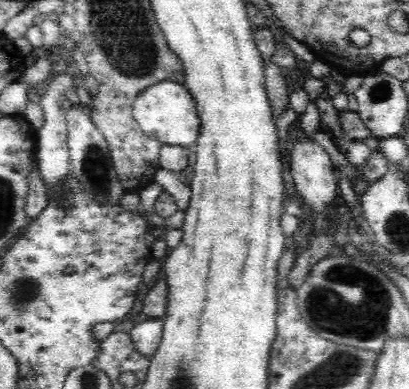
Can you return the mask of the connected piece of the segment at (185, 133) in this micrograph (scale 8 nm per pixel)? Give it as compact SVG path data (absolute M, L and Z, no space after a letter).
M158 82L134 99L131 108L133 118L149 138L163 145L177 145L193 148L198 141L201 121L197 116L195 99L191 97L185 84L178 82Z

